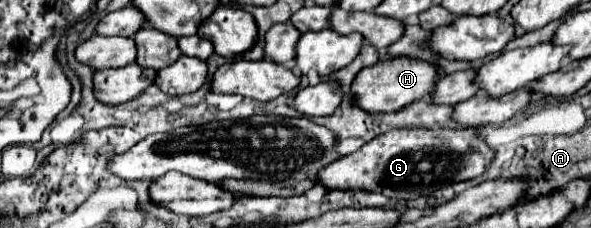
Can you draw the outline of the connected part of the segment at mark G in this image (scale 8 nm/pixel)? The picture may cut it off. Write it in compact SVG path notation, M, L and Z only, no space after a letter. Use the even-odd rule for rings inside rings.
M393 129L365 143L359 151L333 161L327 169L321 169L317 183L339 191L369 189L391 199L429 195L451 183L477 177L487 169L493 151L477 139L475 131L477 129L443 129L437 135L437 129Z

